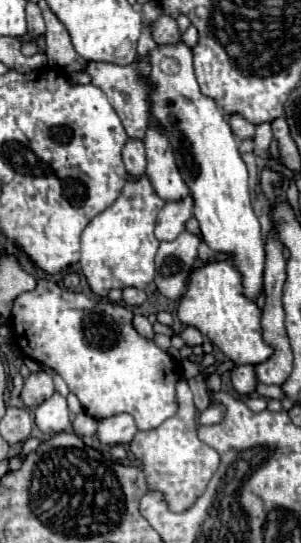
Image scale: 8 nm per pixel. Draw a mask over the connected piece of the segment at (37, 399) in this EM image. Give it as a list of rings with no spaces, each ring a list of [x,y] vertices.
[[[33,372],[29,378],[25,378],[23,390],[21,390],[21,400],[25,406],[35,408],[41,402],[45,402],[53,394],[53,380],[45,372]]]

